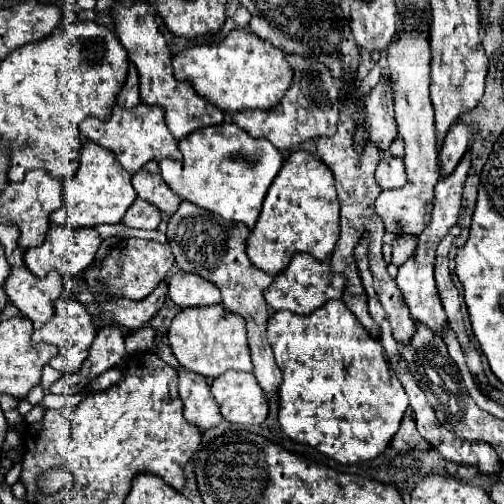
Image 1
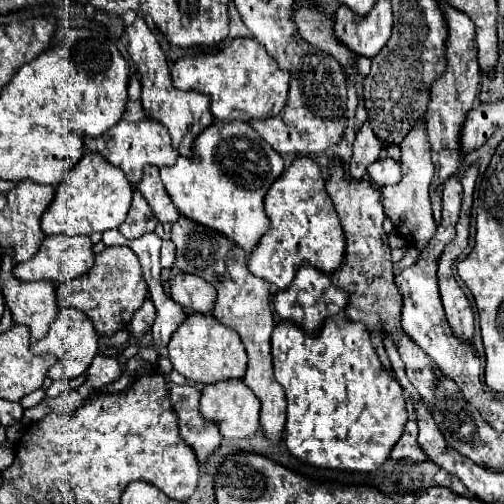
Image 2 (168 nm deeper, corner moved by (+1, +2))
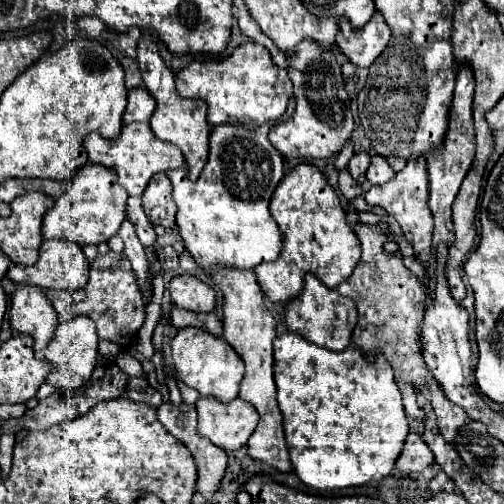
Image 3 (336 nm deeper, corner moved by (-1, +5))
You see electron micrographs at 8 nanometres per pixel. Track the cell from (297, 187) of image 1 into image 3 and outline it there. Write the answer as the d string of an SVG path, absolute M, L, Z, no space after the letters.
M300 164L282 178L270 200L270 214L280 226L284 248L278 260L256 266L254 274L272 302L286 304L294 300L304 286L306 274L314 274L326 288L336 288L350 278L360 258L358 236L348 226L334 188L316 166Z

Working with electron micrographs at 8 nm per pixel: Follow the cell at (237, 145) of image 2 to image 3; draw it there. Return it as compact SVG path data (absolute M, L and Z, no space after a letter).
M270 124L260 126L258 130L248 132L240 126L216 126L210 134L210 158L198 178L192 182L186 178L186 166L178 170L170 170L168 178L174 186L174 202L178 204L176 226L182 236L184 248L192 254L194 262L206 272L216 274L220 268L236 268L236 270L252 270L262 262L272 262L280 256L282 250L282 234L278 224L268 212L268 204L272 192L278 182L284 178L284 160L282 154L268 140Z

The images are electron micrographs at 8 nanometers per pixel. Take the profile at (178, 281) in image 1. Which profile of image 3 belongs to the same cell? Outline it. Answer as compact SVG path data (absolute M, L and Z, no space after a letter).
M182 274L170 280L172 304L190 312L212 312L216 306L216 292L194 276Z

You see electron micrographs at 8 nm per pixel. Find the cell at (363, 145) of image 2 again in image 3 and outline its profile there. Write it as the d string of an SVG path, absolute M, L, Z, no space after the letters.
M356 154L352 156L352 160L348 162L348 170L350 170L350 176L362 186L366 182L366 168L370 164L370 154Z

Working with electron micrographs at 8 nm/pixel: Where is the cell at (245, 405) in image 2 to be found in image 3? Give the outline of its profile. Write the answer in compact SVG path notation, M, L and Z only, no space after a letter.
M198 398L196 412L198 434L226 452L240 450L258 424L258 412L254 406L240 398L234 398L234 402L228 404L214 398Z

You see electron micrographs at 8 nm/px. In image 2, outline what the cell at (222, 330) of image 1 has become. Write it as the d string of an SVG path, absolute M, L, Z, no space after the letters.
M198 313L188 315L184 319L184 325L172 335L172 341L168 343L168 355L174 365L174 369L184 375L188 381L194 383L216 383L222 379L238 379L245 374L248 357L244 345L240 345L240 337L232 333L226 325L220 325L216 317L210 313Z

